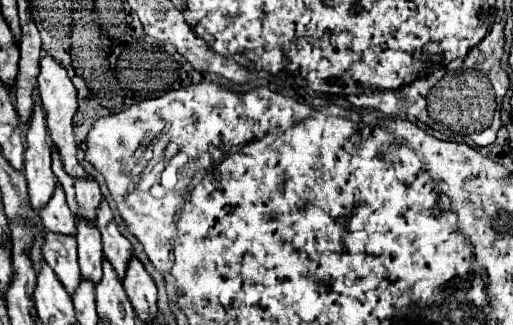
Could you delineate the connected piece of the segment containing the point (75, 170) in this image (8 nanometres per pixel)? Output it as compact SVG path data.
M43 54L41 58L41 72L39 72L39 96L41 96L41 104L43 110L47 114L47 126L49 126L49 134L53 144L59 148L59 154L63 158L63 166L71 176L87 176L85 168L81 166L81 162L77 160L77 142L73 136L73 116L77 114L77 88L73 86L65 66L55 60L51 54Z

